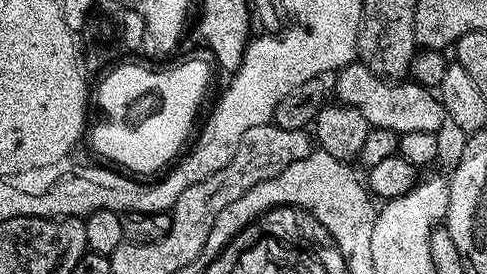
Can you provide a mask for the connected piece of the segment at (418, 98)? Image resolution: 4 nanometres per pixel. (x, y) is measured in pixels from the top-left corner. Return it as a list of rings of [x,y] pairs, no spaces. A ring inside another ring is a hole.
[[[352,63],[338,70],[333,81],[333,93],[338,104],[348,105],[361,111],[361,115],[365,115],[365,119],[372,127],[387,129],[398,135],[405,133],[438,134],[443,121],[445,125],[448,120],[442,100],[432,90],[426,89],[424,85],[416,85],[410,79],[390,81],[388,78],[378,77],[370,67],[362,63]]]

